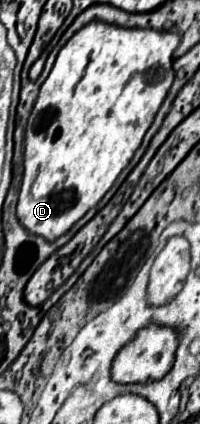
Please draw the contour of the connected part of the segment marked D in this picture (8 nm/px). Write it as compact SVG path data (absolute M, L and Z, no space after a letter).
M94 19L60 49L50 75L40 87L24 135L24 179L16 217L30 233L54 241L106 195L140 147L174 81L172 51L178 43L180 35L174 31L130 29Z

